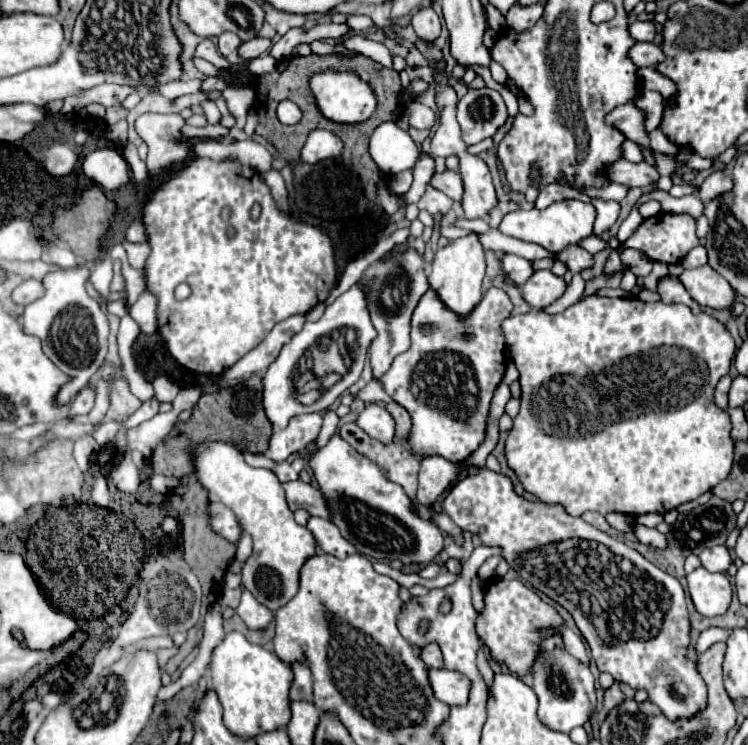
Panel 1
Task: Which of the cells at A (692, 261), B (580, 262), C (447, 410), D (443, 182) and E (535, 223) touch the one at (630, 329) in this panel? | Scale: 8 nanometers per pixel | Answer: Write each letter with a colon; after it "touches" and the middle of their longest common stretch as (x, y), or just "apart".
A: apart
B: apart
C: touches (503, 334)
D: apart
E: apart

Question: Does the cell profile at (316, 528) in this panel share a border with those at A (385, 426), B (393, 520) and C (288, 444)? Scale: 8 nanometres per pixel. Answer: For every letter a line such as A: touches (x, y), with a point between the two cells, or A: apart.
A: apart
B: touches (342, 535)
C: apart

